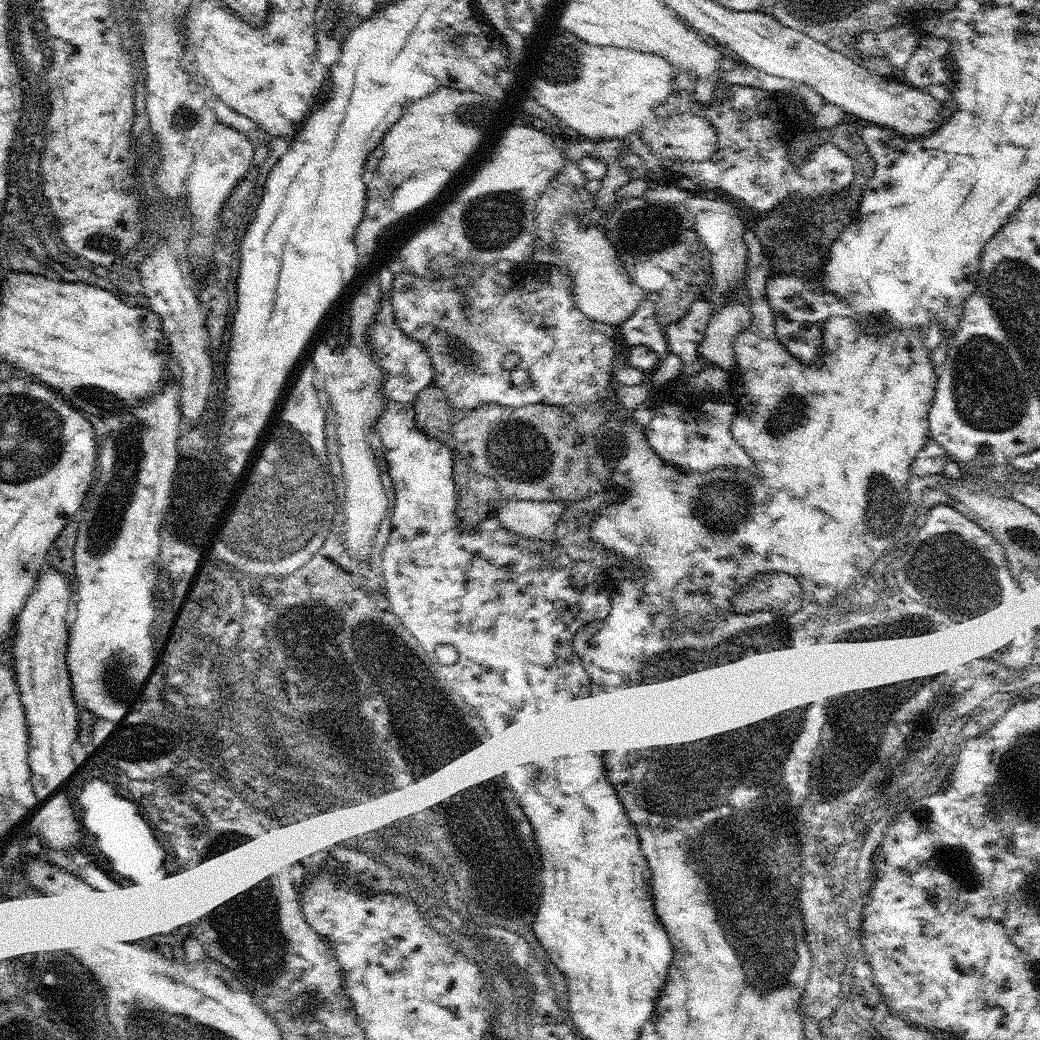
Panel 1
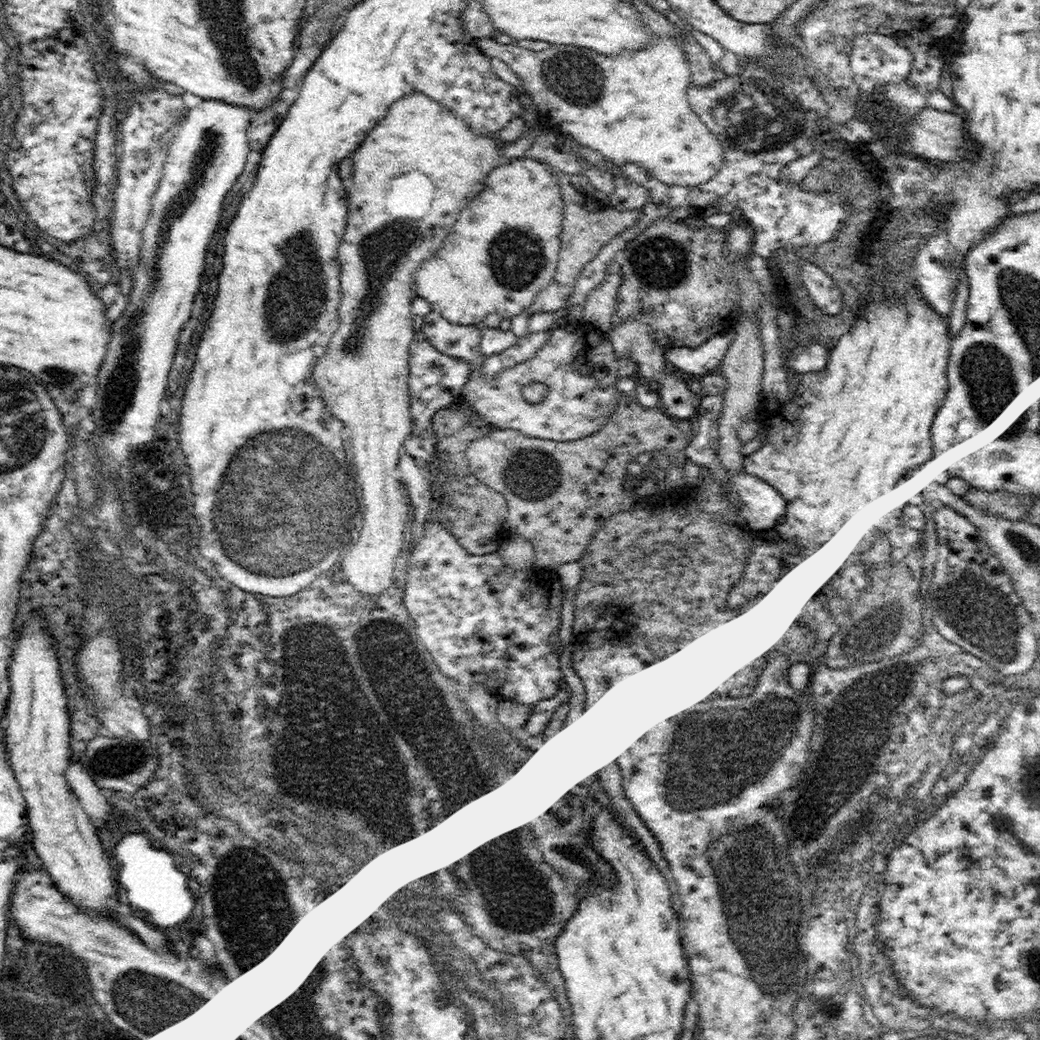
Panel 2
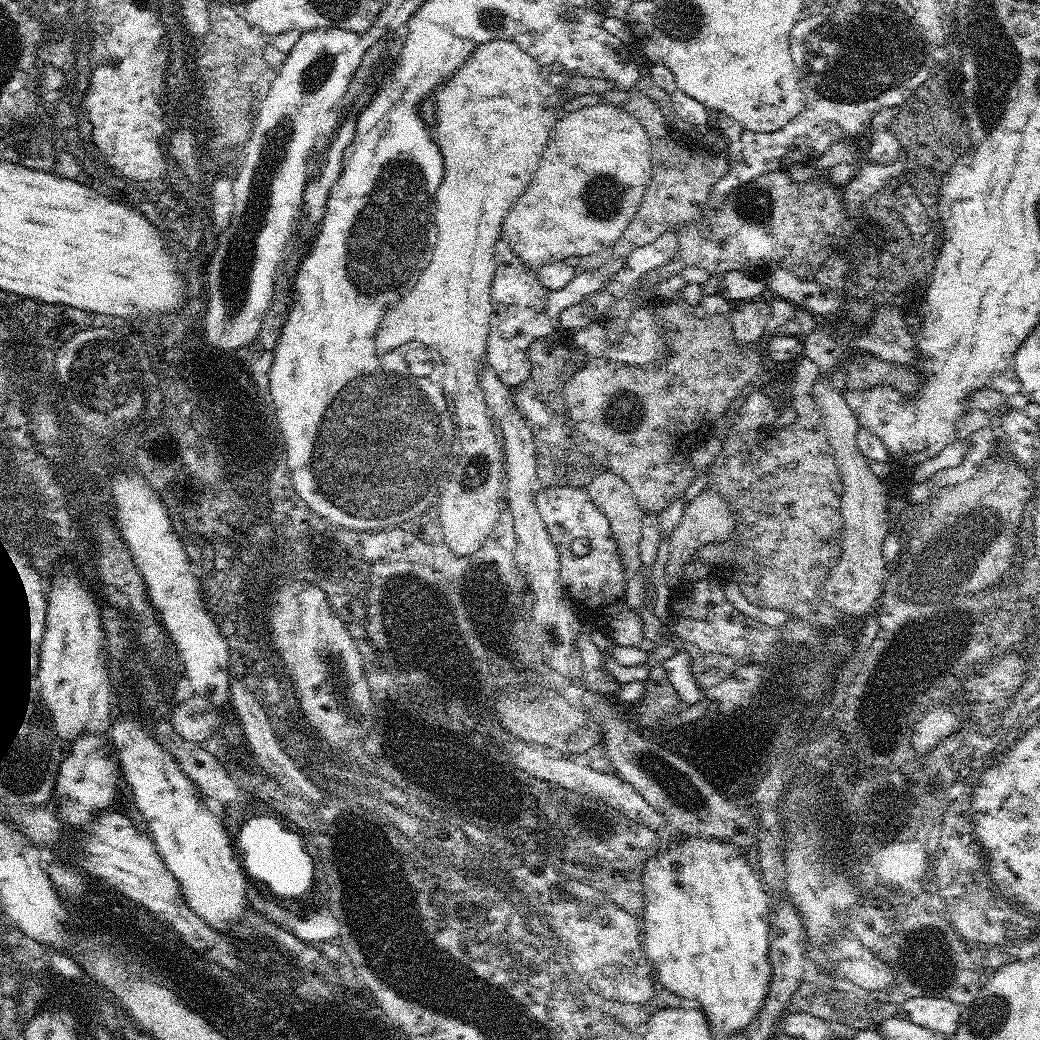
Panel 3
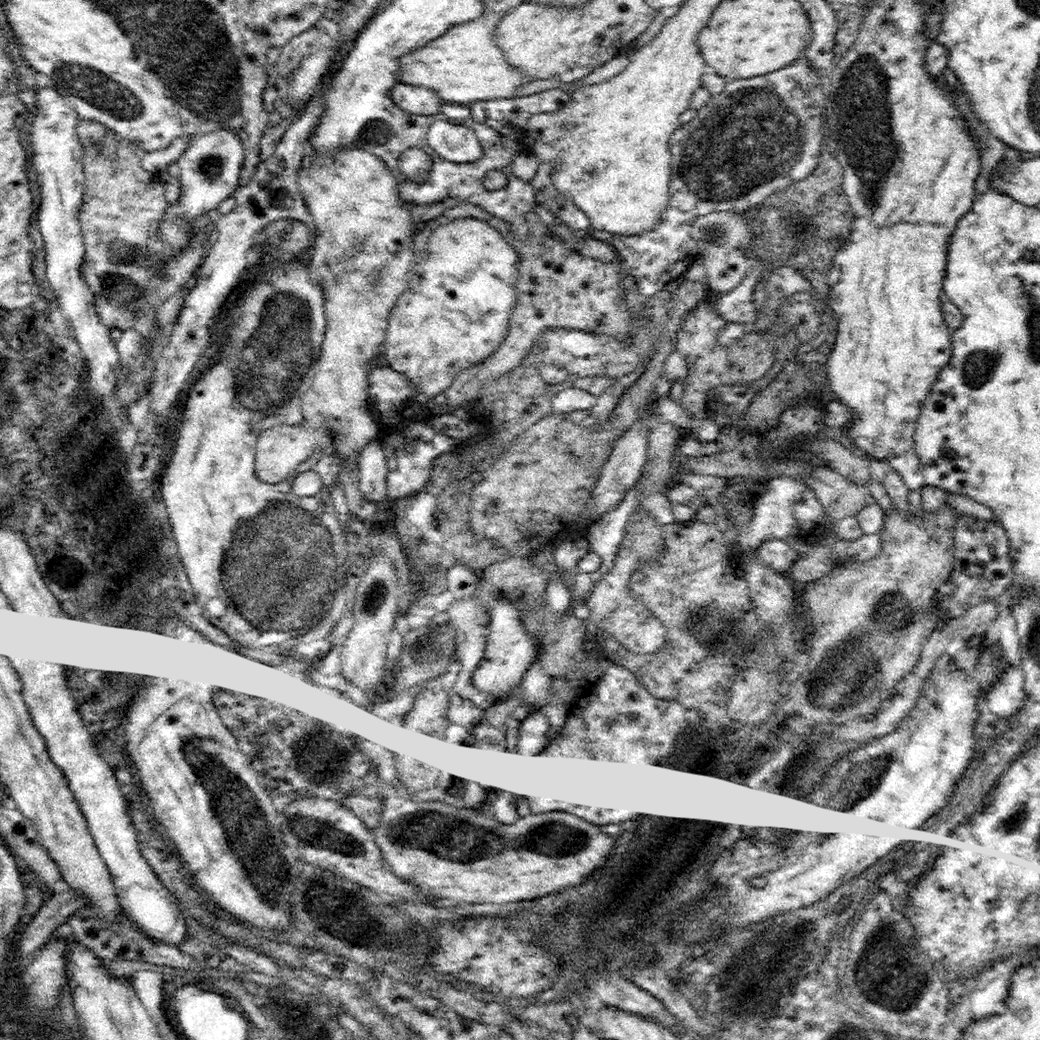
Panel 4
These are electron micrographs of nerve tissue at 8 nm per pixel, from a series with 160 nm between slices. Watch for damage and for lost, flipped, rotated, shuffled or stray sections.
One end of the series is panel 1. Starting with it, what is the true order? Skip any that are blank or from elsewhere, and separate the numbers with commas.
1, 2, 3, 4

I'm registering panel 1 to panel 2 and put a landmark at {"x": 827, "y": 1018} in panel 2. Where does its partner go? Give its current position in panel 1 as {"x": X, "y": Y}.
{"x": 820, "y": 1017}

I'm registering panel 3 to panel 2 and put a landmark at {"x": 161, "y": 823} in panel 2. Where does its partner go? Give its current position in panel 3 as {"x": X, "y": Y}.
{"x": 261, "y": 769}

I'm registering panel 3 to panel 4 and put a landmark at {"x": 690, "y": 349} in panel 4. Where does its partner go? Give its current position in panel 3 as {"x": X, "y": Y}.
{"x": 803, "y": 248}

